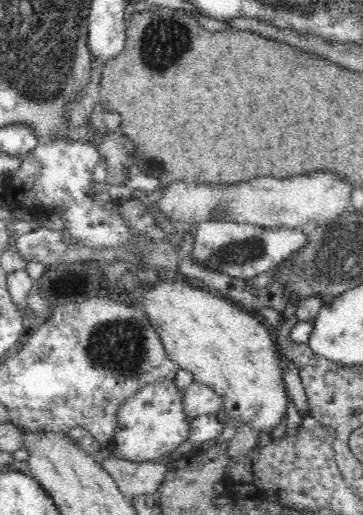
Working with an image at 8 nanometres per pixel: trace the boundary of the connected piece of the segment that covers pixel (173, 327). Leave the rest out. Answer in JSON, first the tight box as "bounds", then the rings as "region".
{"bounds":[138,278,288,434],"region":[[[178,278],[174,282],[159,282],[153,286],[155,287],[149,287],[147,291],[143,289],[143,298],[138,306],[140,306],[144,313],[146,313],[148,321],[152,323],[152,327],[158,331],[158,335],[163,343],[165,352],[172,359],[172,362],[175,362],[180,368],[184,368],[184,370],[192,372],[194,381],[201,382],[202,384],[209,386],[211,390],[218,394],[218,396],[224,396],[224,408],[222,408],[221,414],[226,422],[249,424],[252,428],[254,428],[254,430],[264,432],[264,434],[270,434],[272,429],[276,428],[279,424],[282,424],[282,422],[287,418],[288,392],[286,392],[286,385],[284,385],[283,367],[281,366],[282,358],[280,354],[278,354],[278,350],[276,350],[277,346],[274,346],[274,342],[272,342],[272,338],[270,333],[268,333],[268,329],[264,321],[258,318],[255,313],[250,313],[248,310],[244,312],[242,307],[237,304],[234,306],[234,302],[230,302],[230,300],[226,299],[224,296],[218,297],[203,289],[192,287],[190,284],[185,282],[185,279],[182,278]]]}

